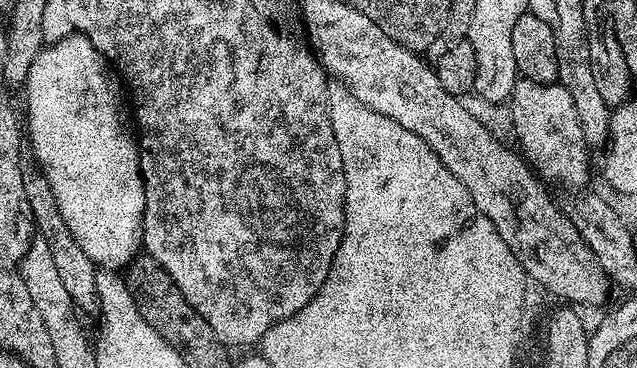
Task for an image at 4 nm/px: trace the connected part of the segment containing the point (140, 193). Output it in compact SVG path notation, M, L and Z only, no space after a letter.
M75 34L43 47L41 54L30 63L25 92L24 128L28 133L28 148L38 161L44 178L48 178L52 194L56 194L56 206L60 206L60 214L64 214L72 238L80 242L80 250L84 250L99 269L125 269L142 248L144 182L138 161L136 132L124 103L124 88L119 77L111 71L106 57L98 53L87 36Z

